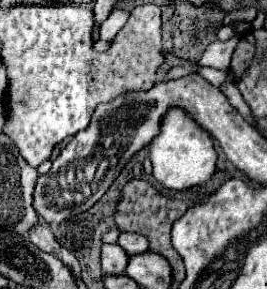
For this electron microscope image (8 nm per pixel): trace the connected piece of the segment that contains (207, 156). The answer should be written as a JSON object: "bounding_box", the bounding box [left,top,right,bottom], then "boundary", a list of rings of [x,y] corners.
{"bounding_box":[150,109,216,191],"boundary":[[[172,109],[164,119],[160,135],[150,143],[150,161],[154,165],[154,179],[168,189],[180,191],[206,183],[214,175],[216,151],[212,147],[212,137],[202,127],[196,127],[182,109]]]}

